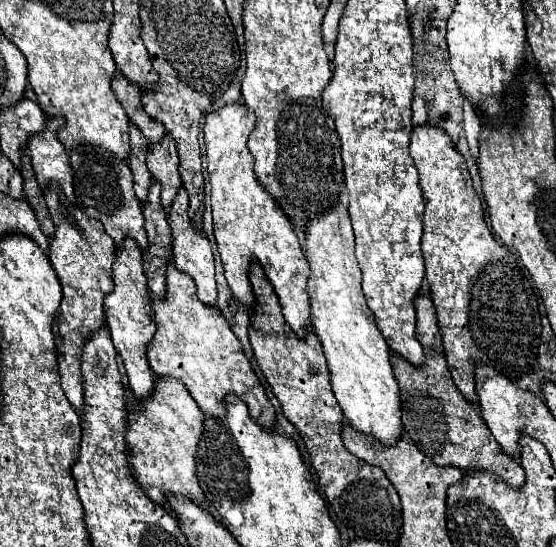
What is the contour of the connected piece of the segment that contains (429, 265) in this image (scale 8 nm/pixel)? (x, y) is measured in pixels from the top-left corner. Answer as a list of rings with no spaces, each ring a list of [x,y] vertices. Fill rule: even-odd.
[[[422,125],[412,129],[410,155],[420,173],[420,187],[424,197],[424,235],[422,235],[422,253],[426,261],[426,279],[430,285],[432,303],[436,307],[438,325],[444,341],[446,361],[454,383],[472,405],[478,405],[478,395],[474,389],[474,371],[472,365],[490,365],[504,377],[516,381],[536,365],[538,345],[540,345],[540,311],[538,299],[532,287],[530,277],[520,269],[518,259],[510,253],[508,247],[500,245],[486,221],[482,201],[478,199],[470,173],[466,169],[464,157],[454,149],[450,137],[432,125]]]

